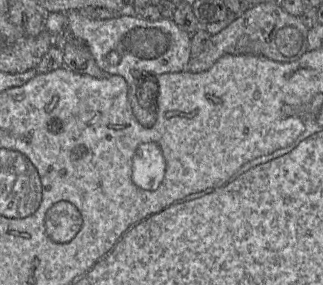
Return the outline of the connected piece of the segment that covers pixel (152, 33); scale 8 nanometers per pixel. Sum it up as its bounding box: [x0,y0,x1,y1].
[66,11,191,107]

